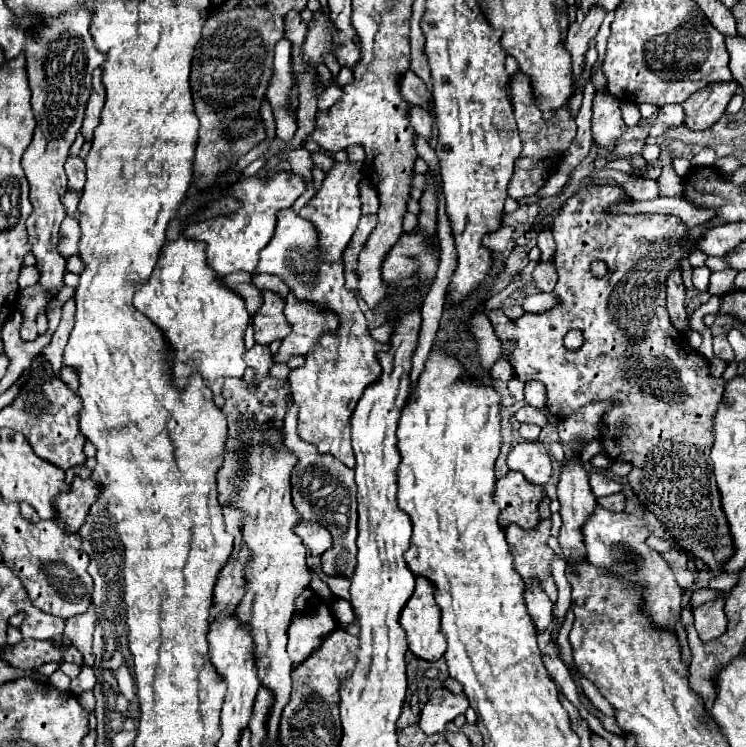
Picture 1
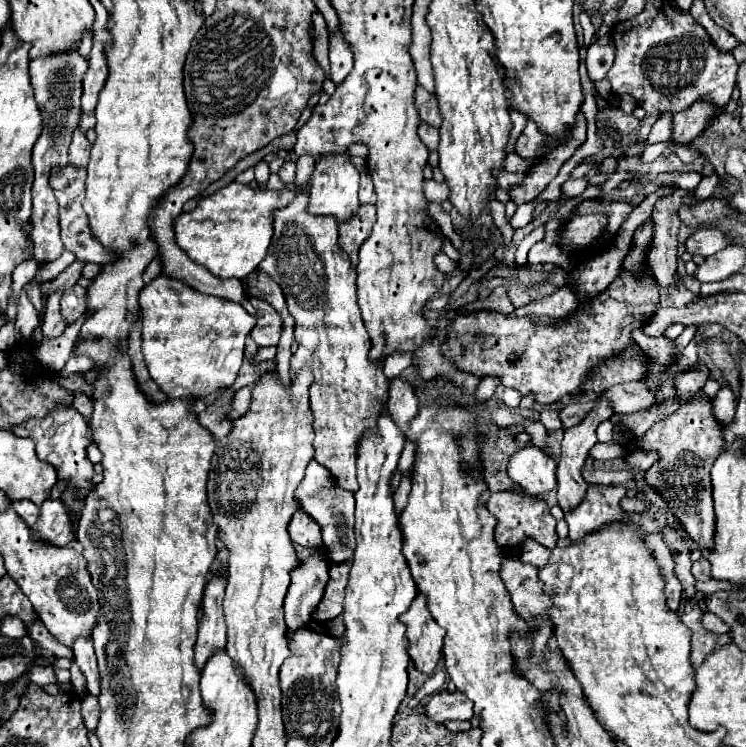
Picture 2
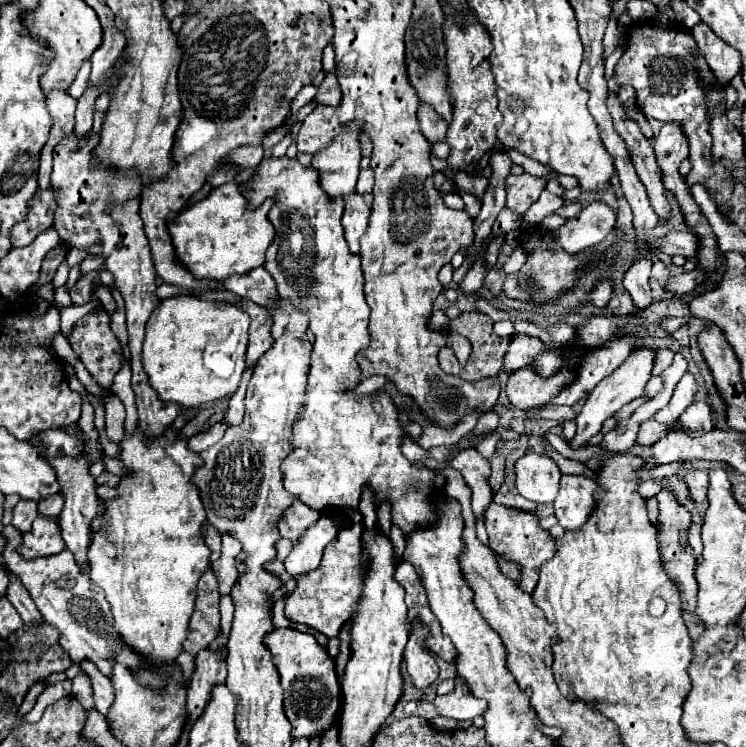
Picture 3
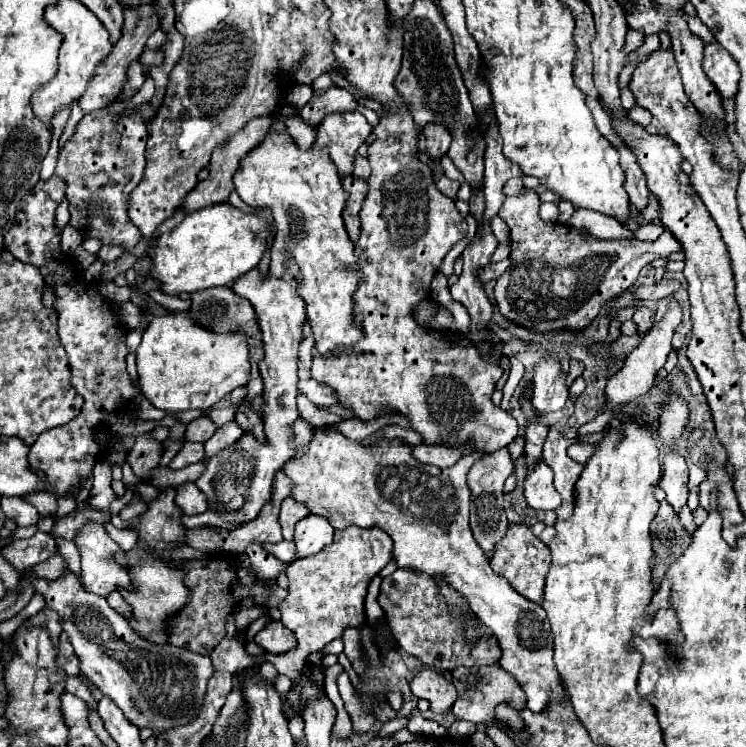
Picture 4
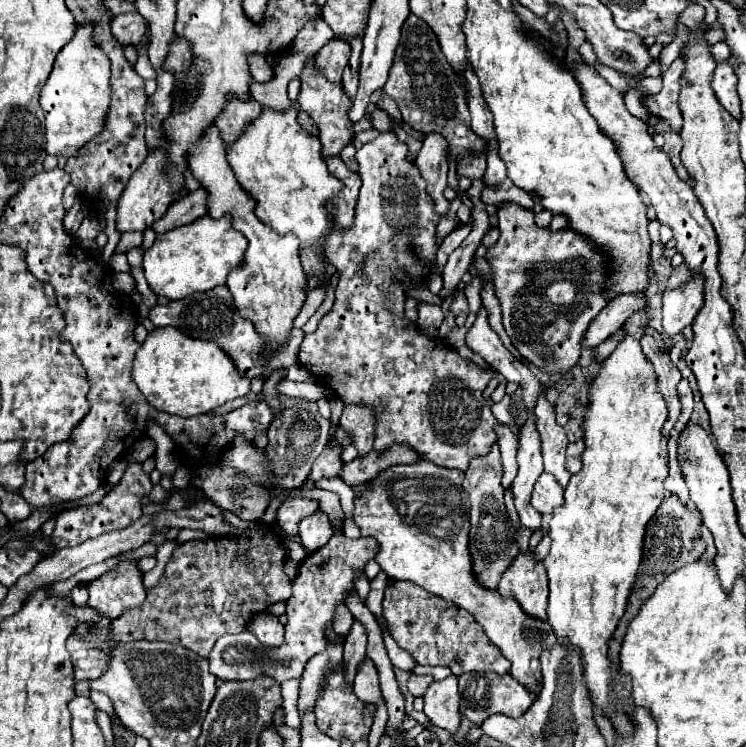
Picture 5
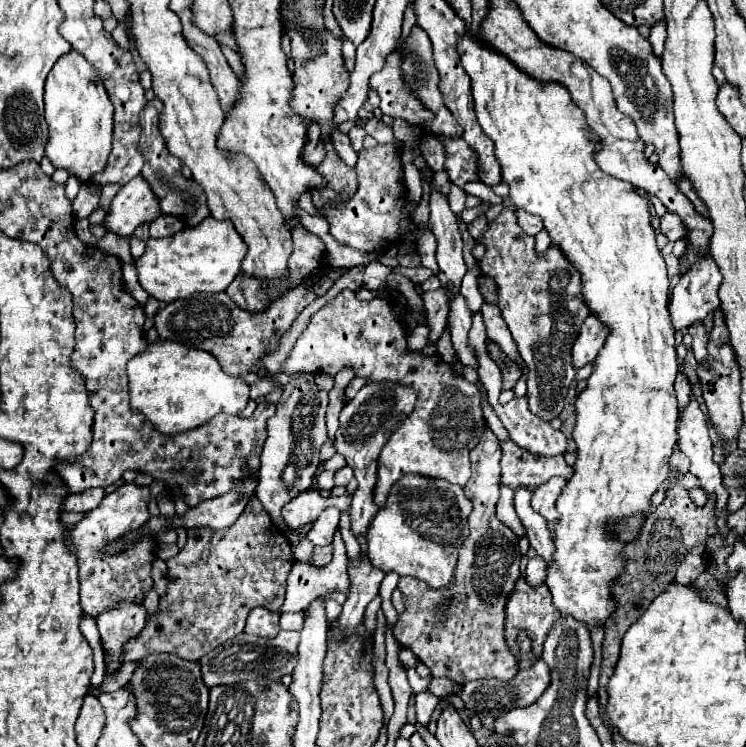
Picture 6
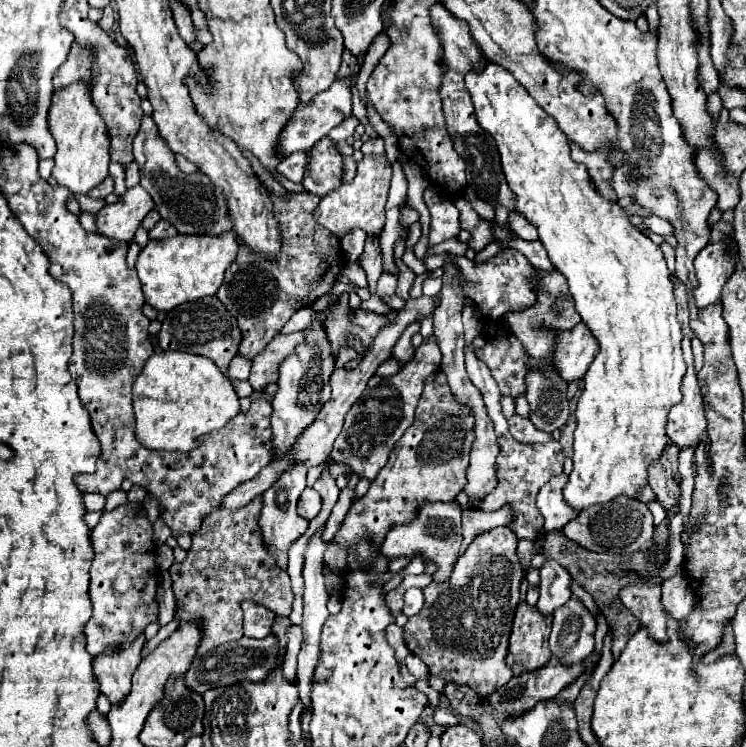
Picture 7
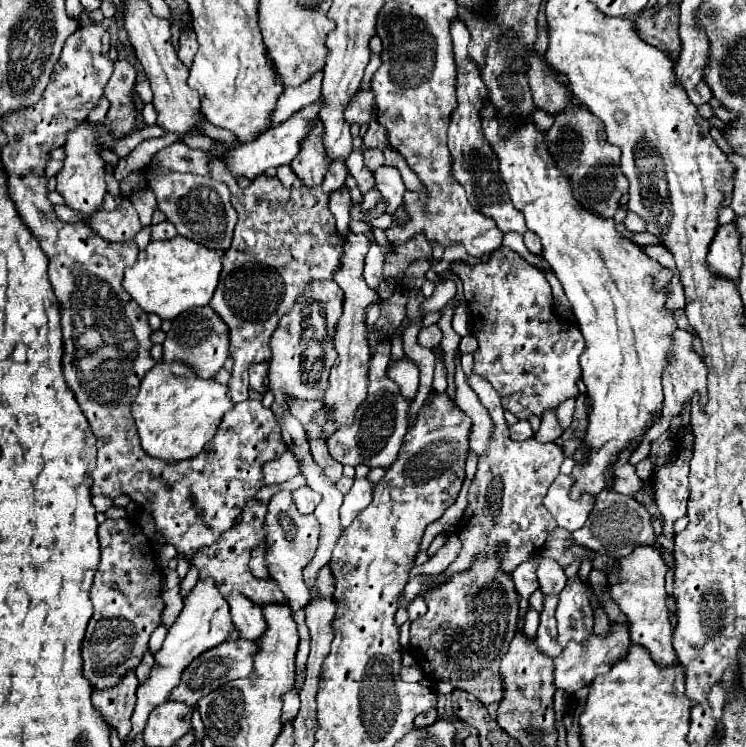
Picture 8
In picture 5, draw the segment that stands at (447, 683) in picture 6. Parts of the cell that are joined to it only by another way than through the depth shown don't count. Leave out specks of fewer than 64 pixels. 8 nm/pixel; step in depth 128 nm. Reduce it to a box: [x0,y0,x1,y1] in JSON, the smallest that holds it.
[407,672,434,697]

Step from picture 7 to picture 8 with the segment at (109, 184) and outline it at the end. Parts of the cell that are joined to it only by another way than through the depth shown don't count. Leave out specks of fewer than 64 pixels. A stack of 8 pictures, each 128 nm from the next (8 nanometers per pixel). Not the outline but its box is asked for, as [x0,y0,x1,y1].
[112,133,182,180]

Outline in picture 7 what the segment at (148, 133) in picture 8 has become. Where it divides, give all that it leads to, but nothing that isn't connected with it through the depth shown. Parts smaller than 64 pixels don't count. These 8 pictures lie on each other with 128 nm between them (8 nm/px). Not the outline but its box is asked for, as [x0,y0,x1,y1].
[125,162,140,189]

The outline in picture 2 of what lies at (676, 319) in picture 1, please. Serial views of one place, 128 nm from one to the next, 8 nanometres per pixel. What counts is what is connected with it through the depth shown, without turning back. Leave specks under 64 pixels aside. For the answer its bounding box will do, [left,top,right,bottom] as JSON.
[648,188,692,288]

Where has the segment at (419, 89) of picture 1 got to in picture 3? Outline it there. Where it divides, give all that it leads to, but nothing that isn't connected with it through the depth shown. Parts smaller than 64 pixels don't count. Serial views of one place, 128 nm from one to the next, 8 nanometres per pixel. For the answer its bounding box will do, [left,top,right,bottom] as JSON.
[418,102,448,142]

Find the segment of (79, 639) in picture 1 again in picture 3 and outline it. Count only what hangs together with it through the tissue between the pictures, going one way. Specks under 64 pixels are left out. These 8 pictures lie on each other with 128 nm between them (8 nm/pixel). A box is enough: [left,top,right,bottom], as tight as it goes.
[80,658,112,716]

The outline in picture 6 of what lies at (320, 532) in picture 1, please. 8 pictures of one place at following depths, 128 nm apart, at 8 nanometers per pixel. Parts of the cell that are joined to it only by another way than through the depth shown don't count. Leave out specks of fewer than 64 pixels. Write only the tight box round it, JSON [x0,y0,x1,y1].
[282,490,352,530]

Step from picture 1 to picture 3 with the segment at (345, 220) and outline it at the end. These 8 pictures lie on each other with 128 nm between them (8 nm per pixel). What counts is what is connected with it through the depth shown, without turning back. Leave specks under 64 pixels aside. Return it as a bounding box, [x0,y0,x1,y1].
[312,122,360,198]

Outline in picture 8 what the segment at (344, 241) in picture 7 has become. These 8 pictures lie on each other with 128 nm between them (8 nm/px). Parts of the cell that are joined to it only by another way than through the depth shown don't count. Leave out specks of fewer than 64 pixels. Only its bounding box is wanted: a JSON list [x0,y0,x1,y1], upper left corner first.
[329,184,351,236]

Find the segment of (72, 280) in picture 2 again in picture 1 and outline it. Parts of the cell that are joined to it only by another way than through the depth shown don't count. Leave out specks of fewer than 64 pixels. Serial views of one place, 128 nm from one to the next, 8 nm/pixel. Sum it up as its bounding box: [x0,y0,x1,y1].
[18,284,48,340]

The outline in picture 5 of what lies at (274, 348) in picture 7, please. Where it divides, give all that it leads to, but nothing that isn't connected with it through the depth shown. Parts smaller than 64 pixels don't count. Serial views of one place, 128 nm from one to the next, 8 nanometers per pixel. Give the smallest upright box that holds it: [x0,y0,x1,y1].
[298,130,498,470]

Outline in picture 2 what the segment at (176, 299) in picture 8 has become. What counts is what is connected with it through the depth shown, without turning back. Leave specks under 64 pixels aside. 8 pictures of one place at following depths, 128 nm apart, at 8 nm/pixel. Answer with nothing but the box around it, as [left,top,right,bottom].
[174,182,296,280]

